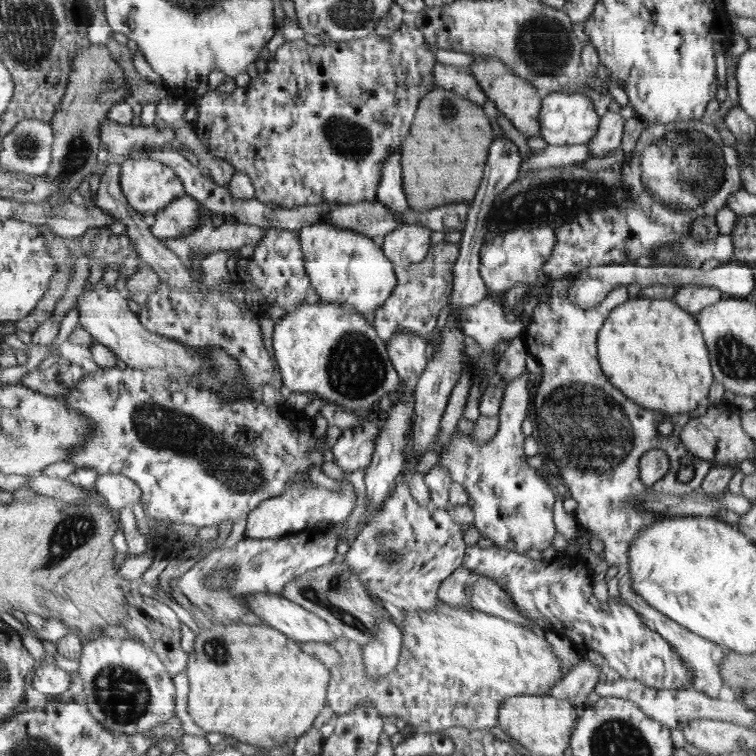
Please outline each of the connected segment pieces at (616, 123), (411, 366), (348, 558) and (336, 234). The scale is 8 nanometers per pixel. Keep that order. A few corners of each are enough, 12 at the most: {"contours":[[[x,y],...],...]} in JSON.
{"contours":[[[607,111],[589,141],[591,156],[603,158],[623,147],[626,120]],[[397,332],[387,354],[401,380],[425,372],[429,343],[413,332]],[[404,480],[342,557],[400,612],[440,602],[465,526]],[[323,222],[299,236],[320,300],[375,313],[397,287],[371,237]]]}

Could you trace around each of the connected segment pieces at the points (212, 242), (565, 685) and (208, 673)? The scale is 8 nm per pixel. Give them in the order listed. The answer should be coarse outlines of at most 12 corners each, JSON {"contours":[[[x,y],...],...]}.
{"contours":[[[238,221],[204,222],[183,236],[161,242],[181,261],[201,249],[207,258],[220,250],[259,246],[265,229]],[[583,652],[550,696],[571,701],[581,713],[606,667]],[[269,625],[200,628],[196,726],[267,750],[327,706],[332,669]]]}

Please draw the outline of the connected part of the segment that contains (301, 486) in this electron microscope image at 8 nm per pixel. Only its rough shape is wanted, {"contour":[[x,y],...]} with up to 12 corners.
{"contour":[[294,481],[246,519],[245,536],[281,538],[317,522],[344,523],[359,498]]}

